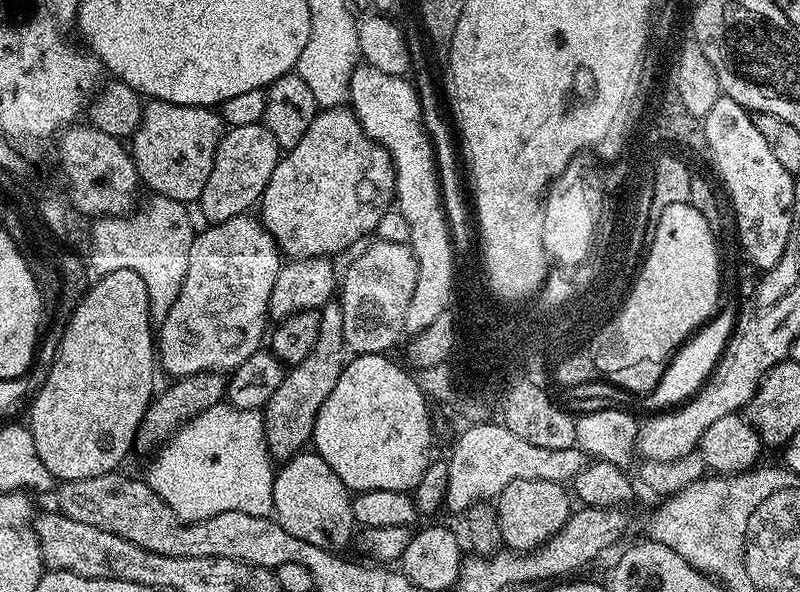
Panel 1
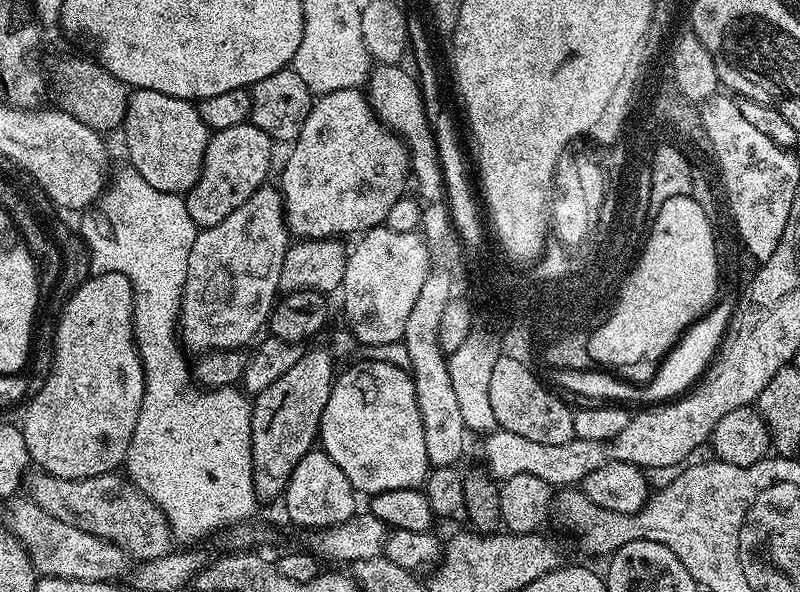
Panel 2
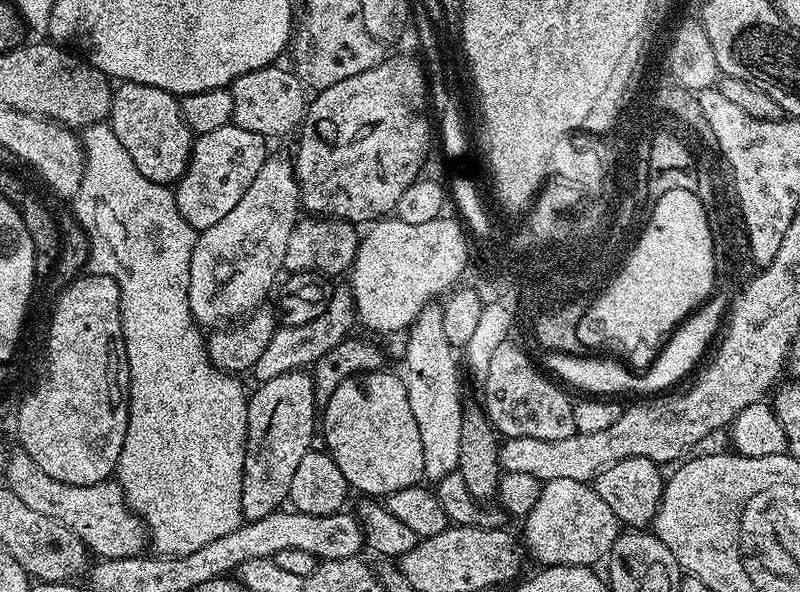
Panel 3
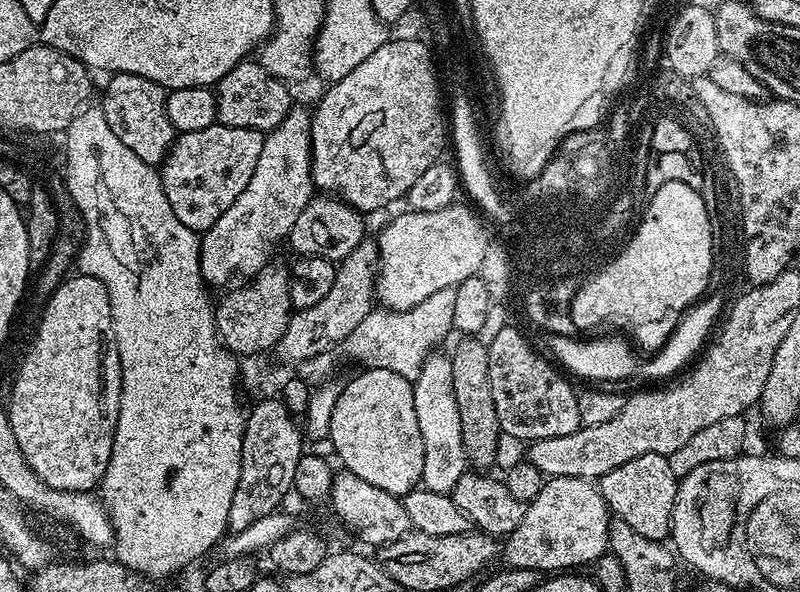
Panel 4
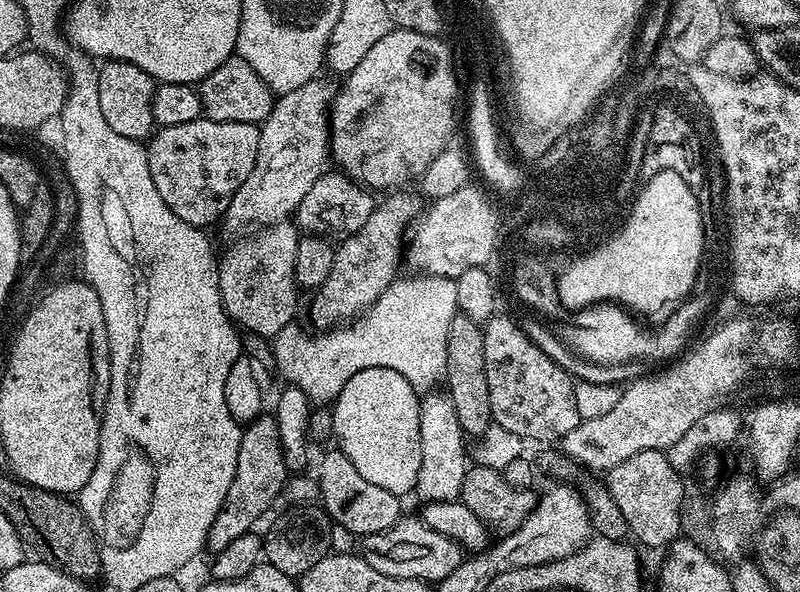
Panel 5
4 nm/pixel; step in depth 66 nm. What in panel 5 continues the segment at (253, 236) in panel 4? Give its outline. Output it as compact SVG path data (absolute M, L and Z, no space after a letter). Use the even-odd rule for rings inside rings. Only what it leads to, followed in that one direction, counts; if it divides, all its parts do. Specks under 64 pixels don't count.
M317 78L306 82L306 86L283 93L273 103L270 114L263 124L259 125L258 158L254 170L250 170L250 178L246 178L242 186L238 186L238 194L234 194L228 211L222 217L222 224L226 227L248 228L251 224L263 226L289 219L302 202L302 198L306 198L310 186L314 186L314 182L318 182L318 178L324 175L324 163L329 163L330 160L330 109L338 91L335 83L332 85L324 79Z

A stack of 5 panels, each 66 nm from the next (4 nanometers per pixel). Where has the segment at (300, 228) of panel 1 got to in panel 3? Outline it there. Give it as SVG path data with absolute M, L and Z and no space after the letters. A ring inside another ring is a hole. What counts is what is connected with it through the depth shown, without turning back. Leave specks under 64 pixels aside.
M392 56L354 77L319 89L307 105L304 123L298 129L300 145L294 155L296 180L300 183L303 211L321 218L347 220L357 226L395 213L396 203L406 188L424 171L424 159L434 140L434 128L420 111L426 108L429 85L421 61L412 56Z

